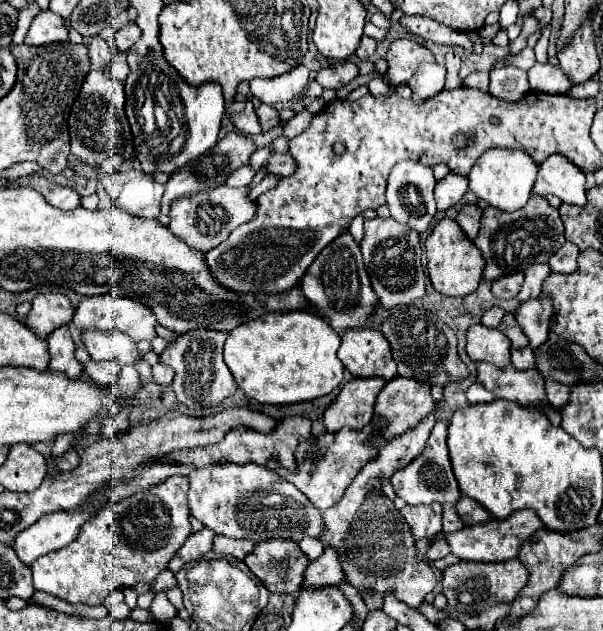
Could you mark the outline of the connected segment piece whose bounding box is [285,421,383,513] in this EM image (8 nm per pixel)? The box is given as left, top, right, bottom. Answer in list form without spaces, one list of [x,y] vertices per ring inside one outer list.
[[[375,421],[361,431],[351,431],[345,427],[345,429],[339,429],[337,433],[323,433],[319,437],[311,437],[311,439],[303,441],[295,453],[299,459],[297,473],[287,473],[285,479],[291,481],[303,495],[307,495],[307,499],[311,499],[313,507],[319,509],[321,513],[331,509],[343,497],[345,489],[351,485],[355,475],[361,471],[361,467],[371,457],[377,455],[375,447],[363,445],[363,441],[369,437],[369,433],[373,431],[375,425],[383,425],[383,421]]]

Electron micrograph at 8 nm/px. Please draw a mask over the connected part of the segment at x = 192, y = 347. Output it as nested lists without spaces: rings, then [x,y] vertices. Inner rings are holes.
[[[195,329],[183,333],[175,345],[167,347],[159,355],[159,363],[171,367],[175,371],[173,391],[177,399],[187,405],[193,415],[209,415],[211,407],[215,407],[225,397],[231,397],[237,391],[237,383],[223,361],[223,345],[227,341],[227,333],[223,331],[209,331],[209,329]]]

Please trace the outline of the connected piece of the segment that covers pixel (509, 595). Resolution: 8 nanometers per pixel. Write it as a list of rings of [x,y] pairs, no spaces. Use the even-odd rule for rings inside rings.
[[[509,559],[509,561],[501,561],[501,563],[473,563],[473,561],[459,561],[451,567],[447,567],[443,571],[443,595],[447,597],[447,605],[453,607],[459,613],[481,613],[487,607],[495,605],[495,603],[509,603],[517,597],[517,593],[525,587],[529,579],[527,569],[523,567],[523,563],[519,559]]]

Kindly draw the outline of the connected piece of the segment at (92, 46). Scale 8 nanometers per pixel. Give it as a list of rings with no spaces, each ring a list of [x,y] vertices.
[[[101,35],[89,37],[87,47],[89,47],[89,57],[91,57],[91,63],[95,69],[101,69],[103,65],[111,63],[111,47],[105,43],[105,39]]]

